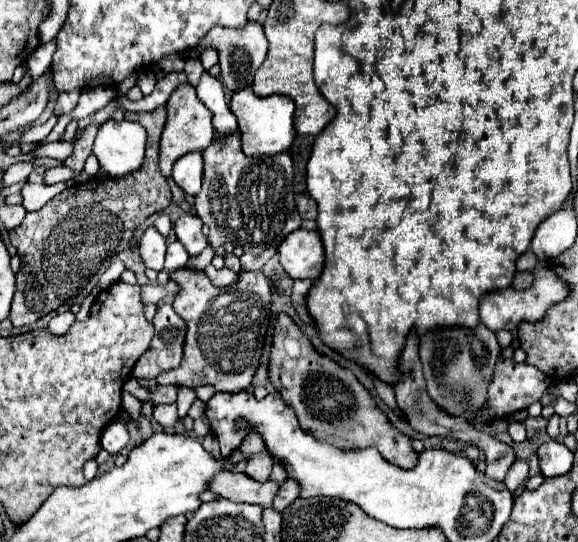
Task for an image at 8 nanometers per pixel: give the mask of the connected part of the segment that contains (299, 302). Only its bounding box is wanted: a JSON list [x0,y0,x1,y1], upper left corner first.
[292,280,312,324]

